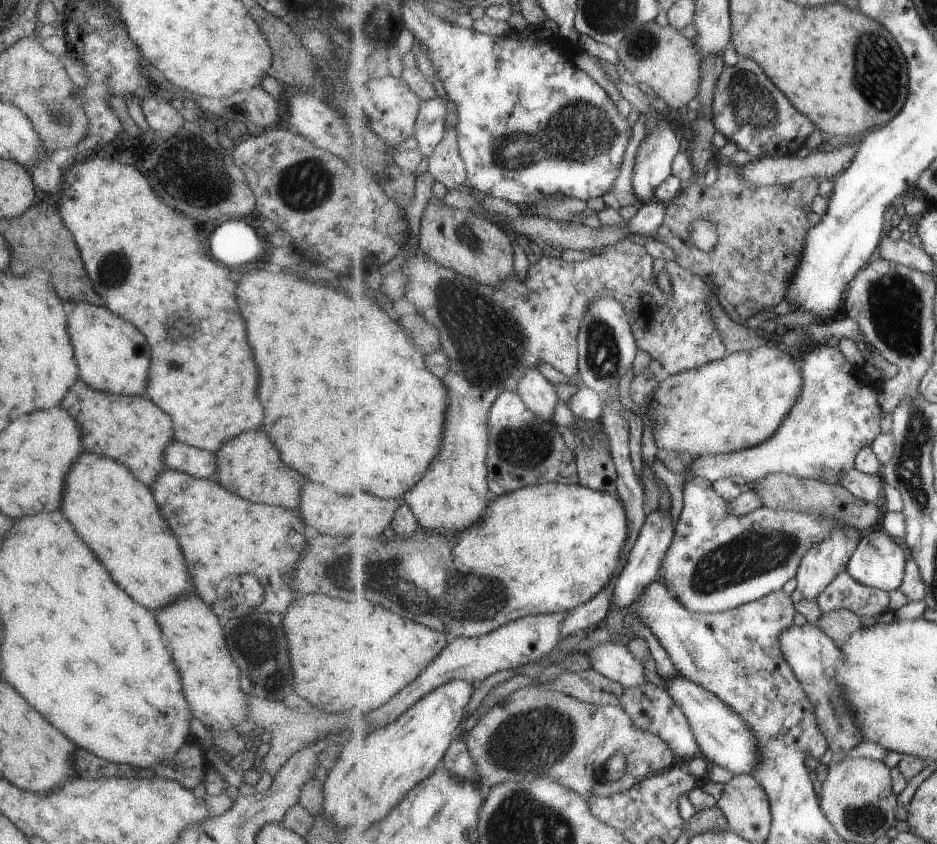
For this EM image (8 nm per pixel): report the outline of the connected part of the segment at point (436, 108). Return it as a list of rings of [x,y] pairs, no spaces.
[[[442,98],[422,100],[422,108],[418,112],[416,138],[426,156],[430,157],[447,135],[446,118],[448,104]]]

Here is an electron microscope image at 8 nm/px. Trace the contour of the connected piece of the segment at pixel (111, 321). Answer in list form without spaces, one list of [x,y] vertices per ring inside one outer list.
[[[65,300],[63,306],[83,382],[97,391],[145,396],[149,383],[150,346],[142,332],[106,306]]]

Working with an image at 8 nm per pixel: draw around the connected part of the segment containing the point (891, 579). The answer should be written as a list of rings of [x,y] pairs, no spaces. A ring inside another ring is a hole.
[[[882,528],[880,531],[873,531],[862,539],[849,564],[849,571],[855,579],[869,587],[884,589],[888,592],[894,592],[894,590],[901,588],[909,565],[908,554],[892,537]]]

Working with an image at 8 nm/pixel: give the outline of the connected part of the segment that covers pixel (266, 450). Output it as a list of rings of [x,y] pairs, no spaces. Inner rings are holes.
[[[264,430],[246,432],[238,438],[226,442],[220,450],[215,452],[217,470],[214,479],[232,494],[238,494],[244,500],[250,502],[264,502],[264,504],[276,504],[282,508],[296,510],[300,504],[300,490],[306,484],[306,478],[292,468],[286,468],[280,460],[280,454],[276,446],[270,442],[268,434]]]

